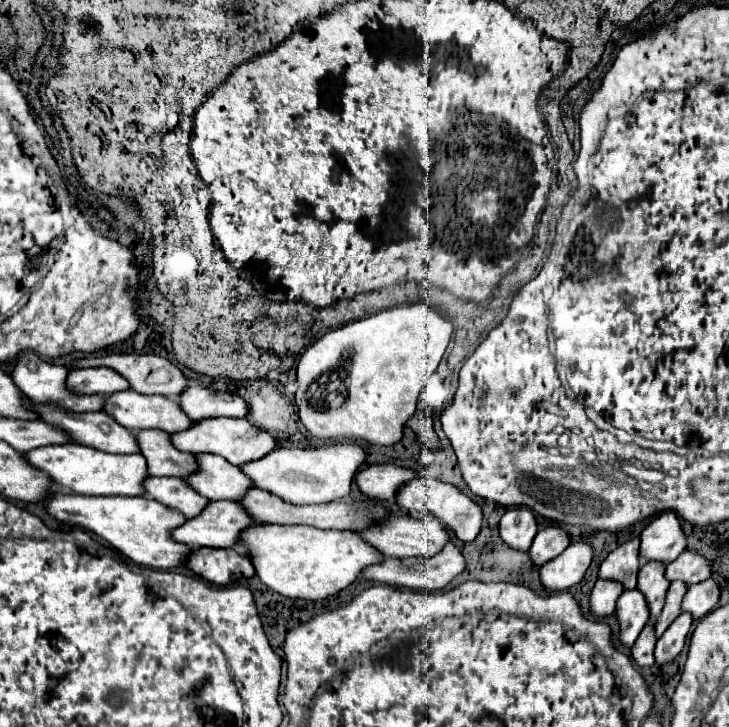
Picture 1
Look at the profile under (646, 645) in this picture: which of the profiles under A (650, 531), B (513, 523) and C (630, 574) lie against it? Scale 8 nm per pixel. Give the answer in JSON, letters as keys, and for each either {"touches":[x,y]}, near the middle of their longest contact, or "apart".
{"A":"apart","B":"apart","C":"apart"}

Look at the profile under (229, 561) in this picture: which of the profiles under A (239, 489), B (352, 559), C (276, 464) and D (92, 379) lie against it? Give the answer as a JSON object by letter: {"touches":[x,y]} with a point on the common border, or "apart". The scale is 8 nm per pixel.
{"A":"apart","B":{"touches":[250,560]},"C":"apart","D":"apart"}

